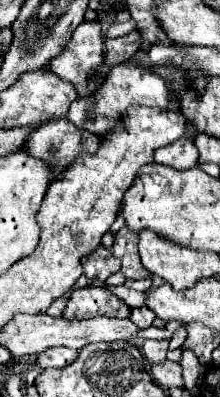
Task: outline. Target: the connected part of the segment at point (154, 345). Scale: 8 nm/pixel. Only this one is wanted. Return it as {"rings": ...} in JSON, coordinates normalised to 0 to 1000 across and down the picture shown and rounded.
{"rings":[[[659,856],[641,887],[677,912],[741,912],[768,877],[768,856]]]}

